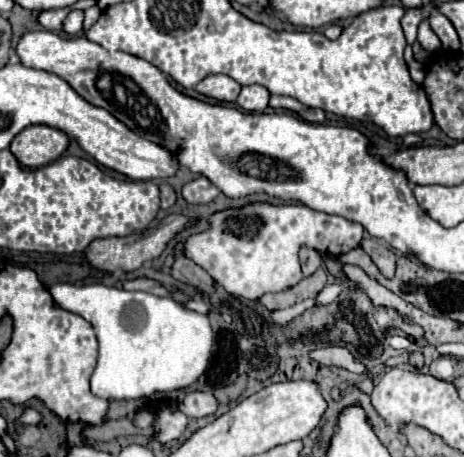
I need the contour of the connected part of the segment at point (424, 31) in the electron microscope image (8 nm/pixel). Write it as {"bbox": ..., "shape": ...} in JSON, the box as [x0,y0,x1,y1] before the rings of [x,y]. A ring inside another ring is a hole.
{"bbox":[418,20,442,52],"shape":[[[422,20],[420,26],[418,26],[418,42],[420,42],[420,46],[422,46],[424,50],[430,50],[430,52],[436,52],[436,50],[442,48],[442,42],[440,42],[440,38],[432,32],[428,20]]]}

